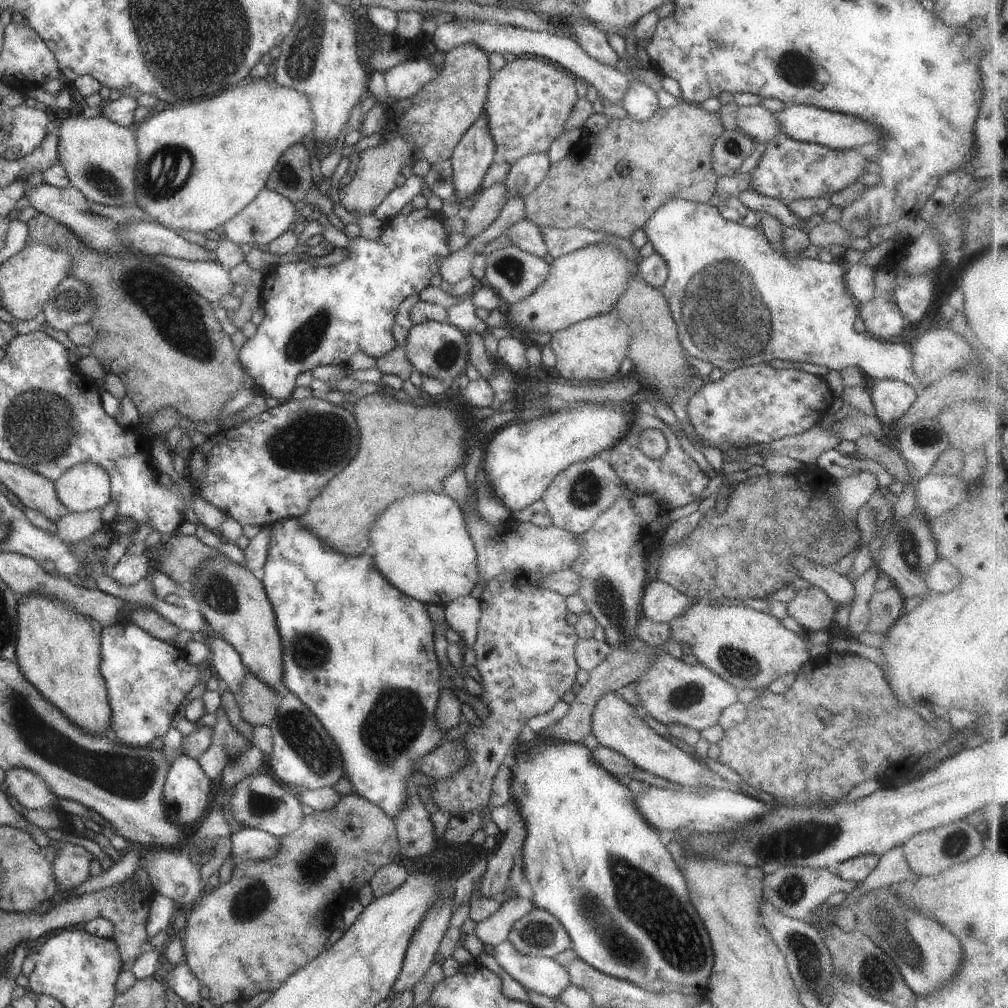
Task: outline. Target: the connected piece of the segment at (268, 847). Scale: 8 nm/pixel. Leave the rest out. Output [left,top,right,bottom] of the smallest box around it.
[229,827,279,862]

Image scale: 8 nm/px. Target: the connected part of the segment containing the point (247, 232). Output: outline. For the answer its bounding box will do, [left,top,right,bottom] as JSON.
[222,187,296,249]

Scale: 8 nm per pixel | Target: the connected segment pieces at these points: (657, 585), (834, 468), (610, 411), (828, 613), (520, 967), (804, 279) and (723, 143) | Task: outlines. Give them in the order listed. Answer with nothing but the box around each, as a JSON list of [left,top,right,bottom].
[[640,580,693,622],[814,449,893,487],[480,401,632,512],[786,587,836,632],[493,938,569,999],[642,197,927,393],[711,131,757,177]]

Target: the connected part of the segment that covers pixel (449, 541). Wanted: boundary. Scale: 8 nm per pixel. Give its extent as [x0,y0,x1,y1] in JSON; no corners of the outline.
[362,491,478,606]

